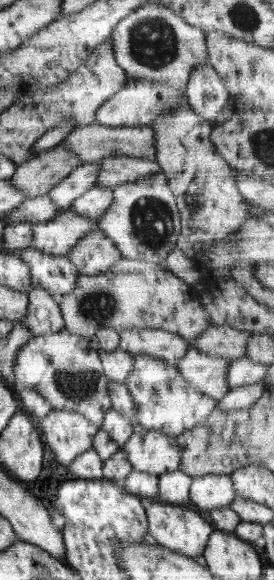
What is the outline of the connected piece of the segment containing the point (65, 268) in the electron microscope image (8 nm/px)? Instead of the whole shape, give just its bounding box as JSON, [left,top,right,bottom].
[18,246,81,301]

